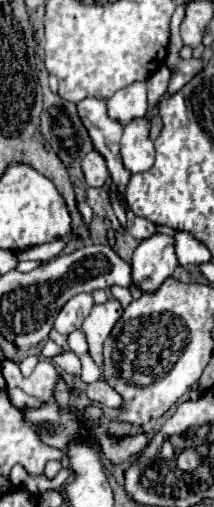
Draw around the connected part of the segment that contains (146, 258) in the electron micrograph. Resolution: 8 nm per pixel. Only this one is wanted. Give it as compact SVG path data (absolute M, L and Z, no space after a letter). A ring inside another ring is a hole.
M156 233L148 241L142 241L134 251L132 283L142 293L156 293L176 267L178 259L174 253L174 239Z

